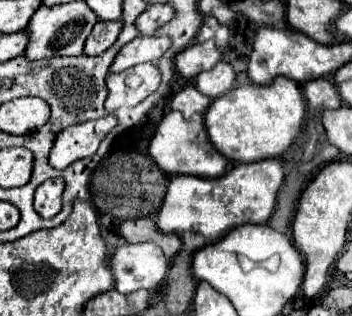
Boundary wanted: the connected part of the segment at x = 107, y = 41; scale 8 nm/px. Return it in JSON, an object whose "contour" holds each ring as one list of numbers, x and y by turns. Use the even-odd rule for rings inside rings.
{"contour":[[98,21,90,33,90,37,86,39,84,45,84,55,102,55,106,49,112,47,112,43,116,41,118,33,122,29,122,21]]}

